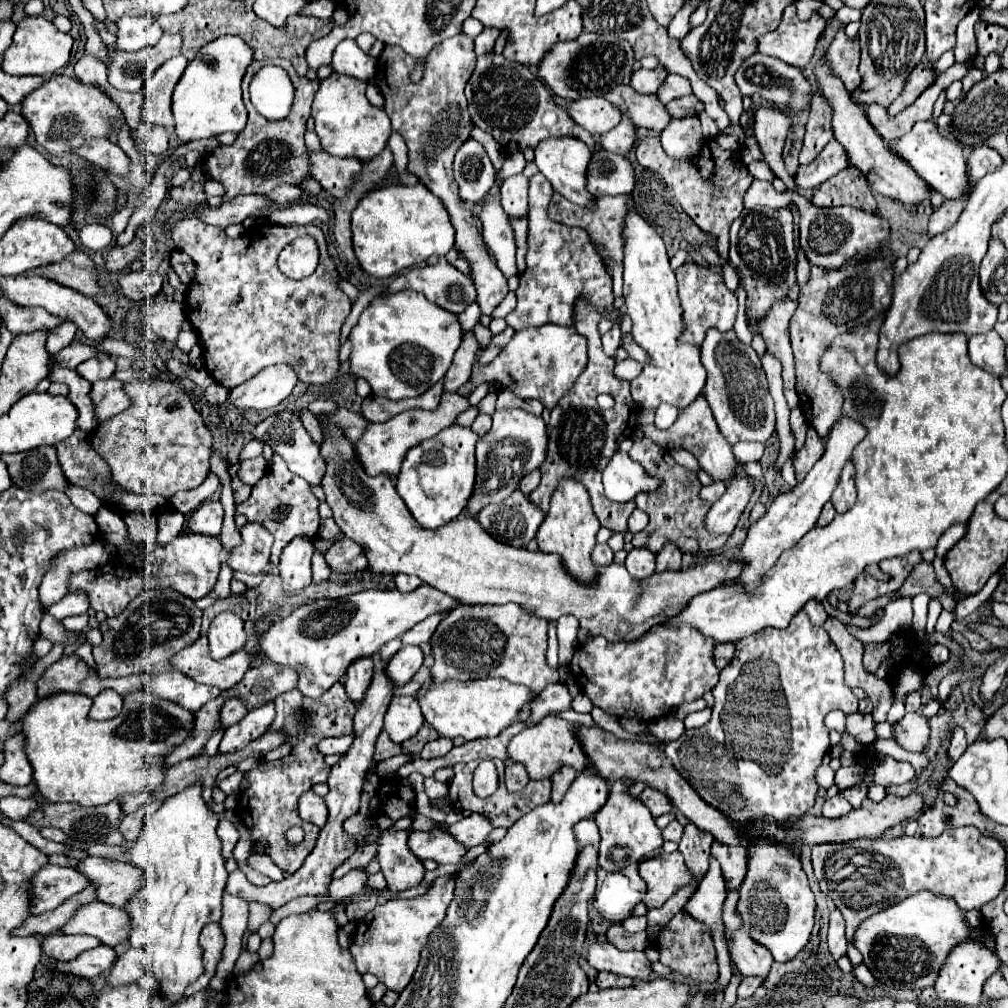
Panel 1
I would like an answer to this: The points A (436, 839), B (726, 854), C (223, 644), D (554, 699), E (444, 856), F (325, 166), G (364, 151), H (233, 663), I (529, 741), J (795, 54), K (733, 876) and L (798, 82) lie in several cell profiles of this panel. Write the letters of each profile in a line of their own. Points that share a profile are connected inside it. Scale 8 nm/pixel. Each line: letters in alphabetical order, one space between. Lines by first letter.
A E
B K
C
D
F
G
H
I
J
L

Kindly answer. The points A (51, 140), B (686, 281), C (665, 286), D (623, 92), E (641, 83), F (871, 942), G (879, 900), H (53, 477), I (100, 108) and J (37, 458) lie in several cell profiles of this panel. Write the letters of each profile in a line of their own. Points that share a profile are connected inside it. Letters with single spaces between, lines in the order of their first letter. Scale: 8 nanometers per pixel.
A I
B
C
D
E
F
G
H J

